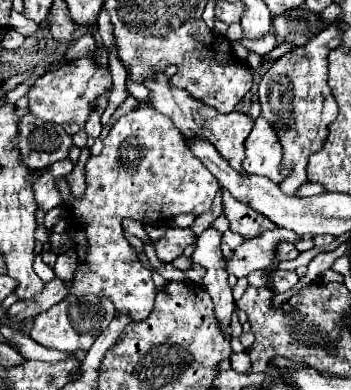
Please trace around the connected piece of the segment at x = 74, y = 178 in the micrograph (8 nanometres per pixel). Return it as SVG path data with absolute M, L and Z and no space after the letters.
M89 147L81 149L81 154L77 164L75 164L73 171L66 176L66 180L70 186L71 192L76 199L81 198L86 189L84 166L89 156Z

